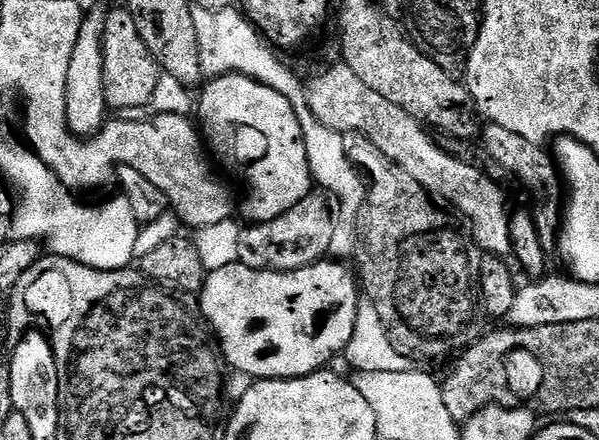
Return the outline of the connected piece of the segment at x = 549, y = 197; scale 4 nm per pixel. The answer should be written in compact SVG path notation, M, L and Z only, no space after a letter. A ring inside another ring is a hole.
M491 124L483 127L482 145L508 172L513 173L516 180L522 180L530 189L536 190L536 203L530 207L534 228L538 232L544 253L548 256L556 254L562 229L562 175L555 157L549 151L547 154L544 151L547 149L541 143L525 140L523 136L514 136L514 132L506 132L506 128Z

